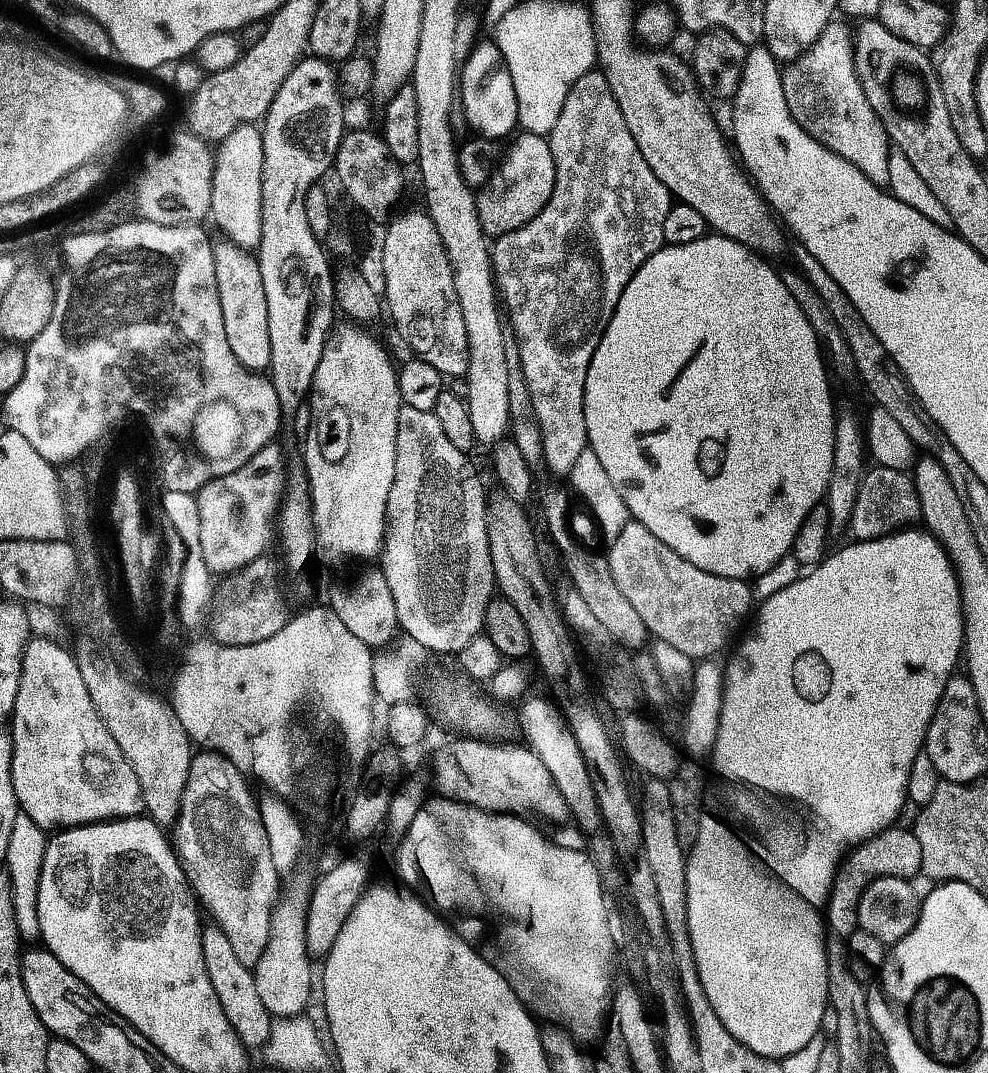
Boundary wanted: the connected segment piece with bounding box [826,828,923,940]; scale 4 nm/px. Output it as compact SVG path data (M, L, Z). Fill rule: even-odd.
M891 828L873 836L869 841L857 847L838 869L826 910L826 920L831 933L833 930L843 940L848 940L859 931L860 897L864 895L869 885L876 880L881 880L882 877L911 881L923 873L921 842L913 831L898 829Z

